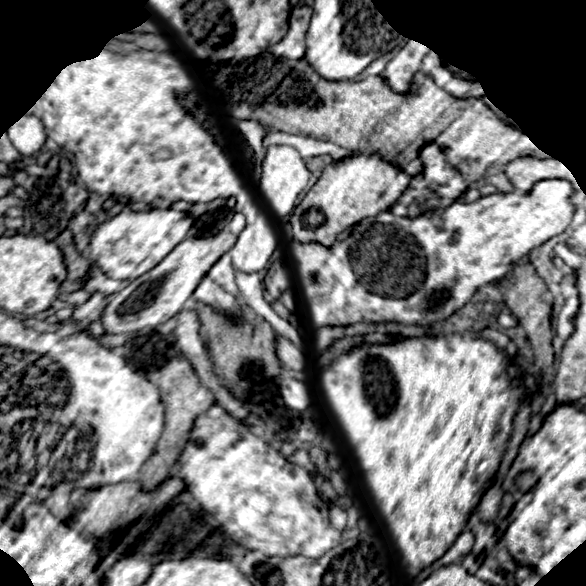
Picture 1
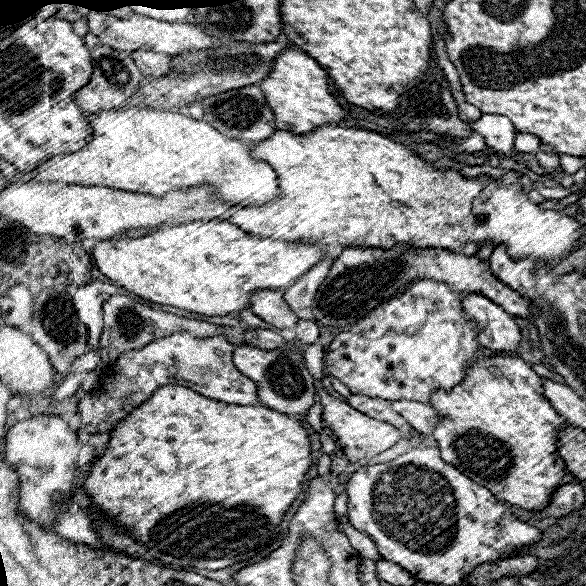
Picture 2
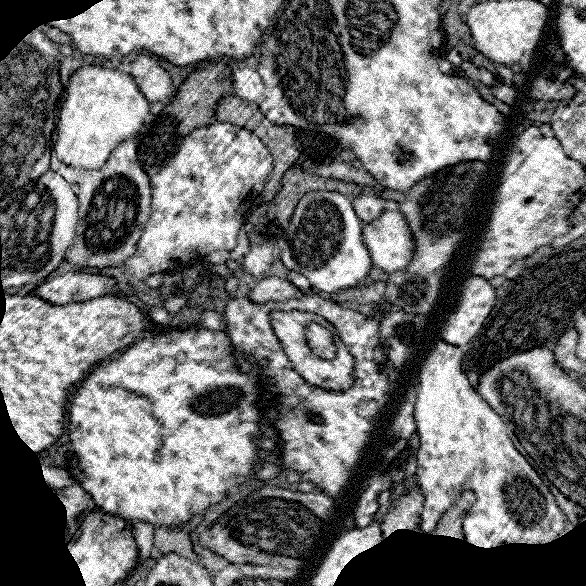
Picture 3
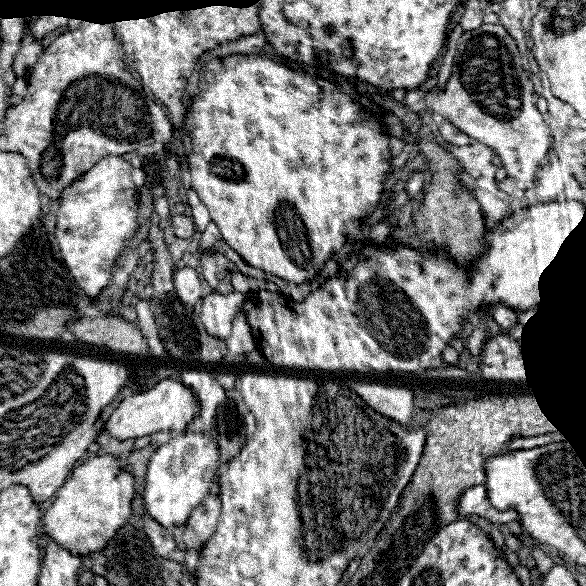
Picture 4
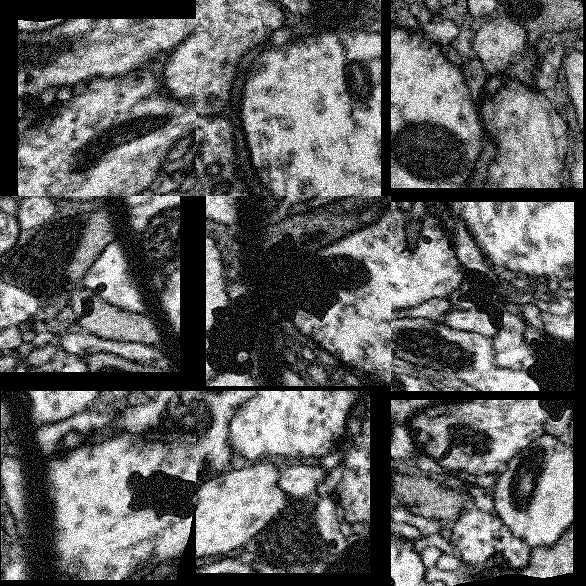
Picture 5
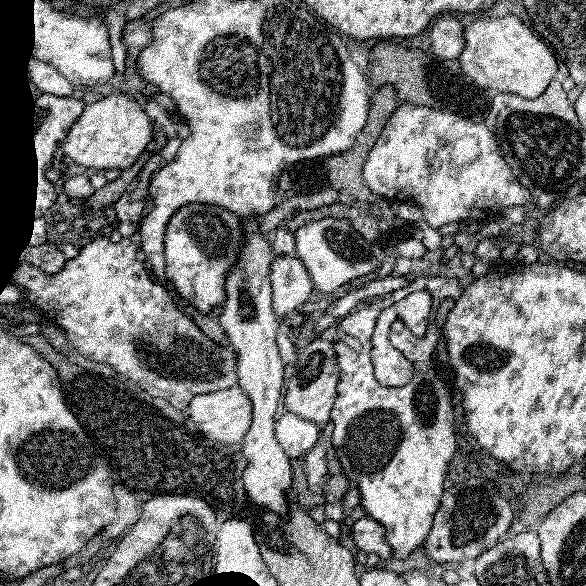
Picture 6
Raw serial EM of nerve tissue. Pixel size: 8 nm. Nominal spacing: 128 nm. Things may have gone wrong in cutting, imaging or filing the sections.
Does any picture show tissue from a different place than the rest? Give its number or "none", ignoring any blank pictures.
2

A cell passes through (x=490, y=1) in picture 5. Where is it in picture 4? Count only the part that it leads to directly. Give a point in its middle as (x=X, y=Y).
(x=189, y=287)

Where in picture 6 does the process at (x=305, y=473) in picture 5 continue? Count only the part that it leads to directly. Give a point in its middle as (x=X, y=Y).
(x=45, y=76)

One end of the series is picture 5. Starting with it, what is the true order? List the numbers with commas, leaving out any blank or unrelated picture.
5, 4, 1, 6, 3

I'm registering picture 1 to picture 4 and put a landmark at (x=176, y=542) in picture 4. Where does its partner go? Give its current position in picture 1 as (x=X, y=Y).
(x=94, y=208)

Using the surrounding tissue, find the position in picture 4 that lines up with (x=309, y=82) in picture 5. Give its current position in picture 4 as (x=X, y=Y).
(x=229, y=126)

